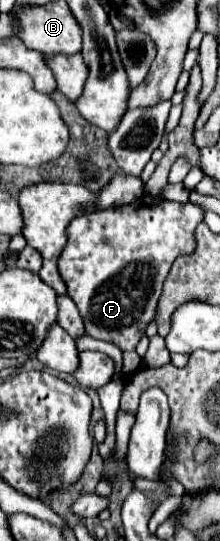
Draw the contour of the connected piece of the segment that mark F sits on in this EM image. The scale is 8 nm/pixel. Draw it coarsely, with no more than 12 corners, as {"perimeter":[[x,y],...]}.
{"perimeter":[[142,196],[70,220],[88,336],[136,350],[202,208]]}

